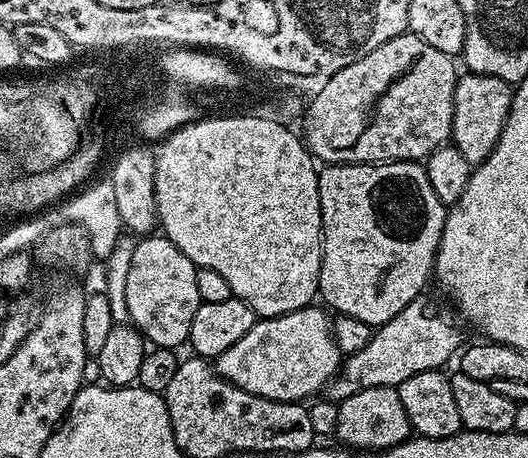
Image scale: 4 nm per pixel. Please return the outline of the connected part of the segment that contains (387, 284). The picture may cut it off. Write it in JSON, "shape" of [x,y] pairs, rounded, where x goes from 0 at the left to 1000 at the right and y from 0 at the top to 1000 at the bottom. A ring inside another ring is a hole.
{"shape":[[[794,352],[614,360],[602,378],[602,434],[610,469],[604,655],[614,655],[623,677],[638,675],[646,692],[686,697],[686,705],[706,714],[729,710],[805,638],[803,620],[822,596],[848,456],[822,426],[809,367]]]}

